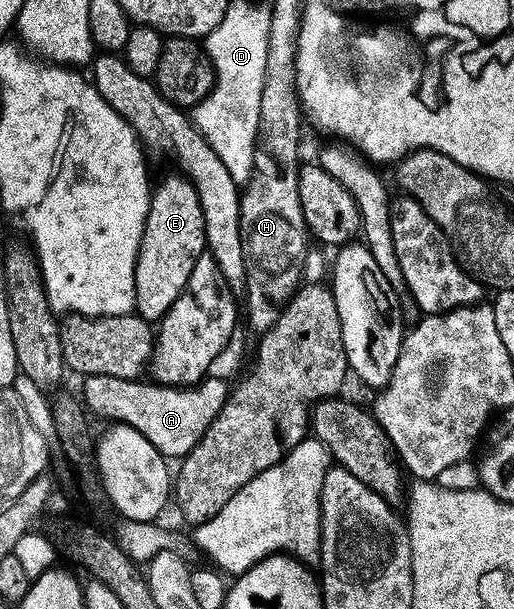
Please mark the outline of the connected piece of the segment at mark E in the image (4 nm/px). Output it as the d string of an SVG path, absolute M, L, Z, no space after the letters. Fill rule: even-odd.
M176 175L177 177L169 177L161 186L156 186L155 192L151 197L149 207L149 218L147 219L147 227L145 228L145 237L141 241L141 254L137 257L137 308L136 316L150 323L160 323L165 320L166 315L171 311L171 307L175 307L175 303L181 300L185 293L185 288L189 285L191 279L191 271L195 271L195 263L199 263L201 257L206 256L207 242L205 239L205 216L203 215L203 207L199 203L199 195L197 188L189 182L184 176Z

